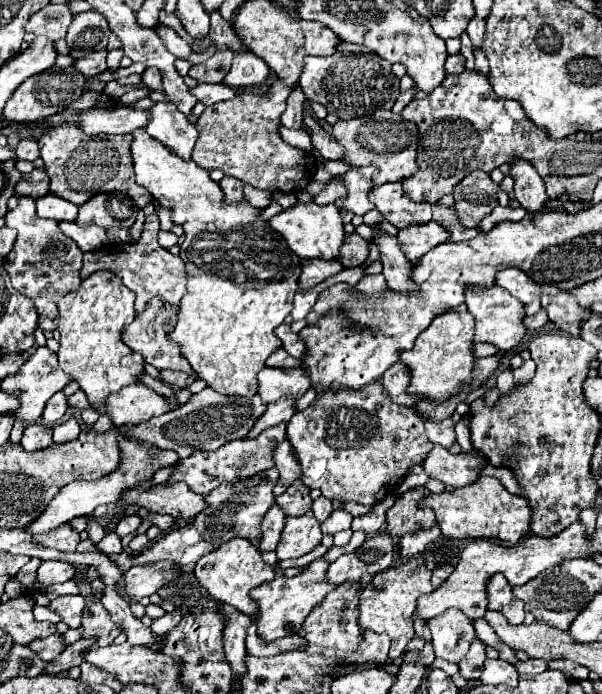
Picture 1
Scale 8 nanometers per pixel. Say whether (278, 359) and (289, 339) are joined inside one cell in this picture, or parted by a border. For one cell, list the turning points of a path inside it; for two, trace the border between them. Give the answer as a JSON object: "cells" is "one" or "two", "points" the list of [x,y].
{"cells":"two","points":[[282,347],[284,348],[284,350],[286,350],[286,352],[288,352],[288,354],[294,356],[294,358],[302,360]]}

